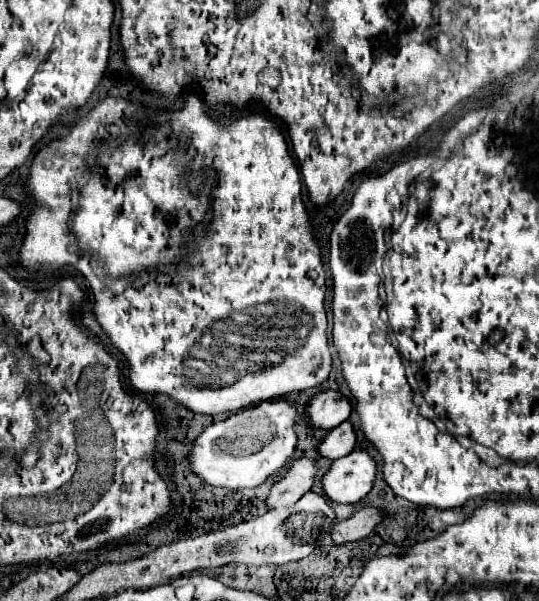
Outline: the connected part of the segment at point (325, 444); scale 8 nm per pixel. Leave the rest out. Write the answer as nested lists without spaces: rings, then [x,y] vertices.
[[[346,420],[342,422],[340,426],[332,428],[316,446],[318,454],[322,458],[330,458],[330,460],[336,460],[336,458],[342,458],[346,454],[350,454],[354,450],[354,444],[356,444],[356,432],[354,432],[354,426]]]

